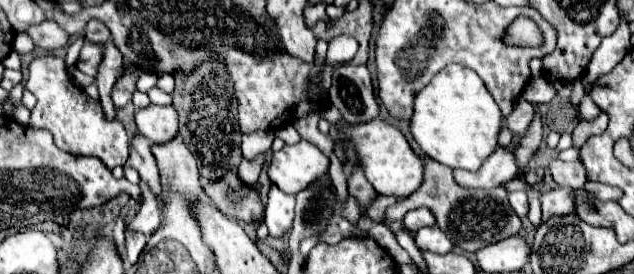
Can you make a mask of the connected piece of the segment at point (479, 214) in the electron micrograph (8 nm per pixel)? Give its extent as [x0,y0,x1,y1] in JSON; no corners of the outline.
[387,160,521,252]

